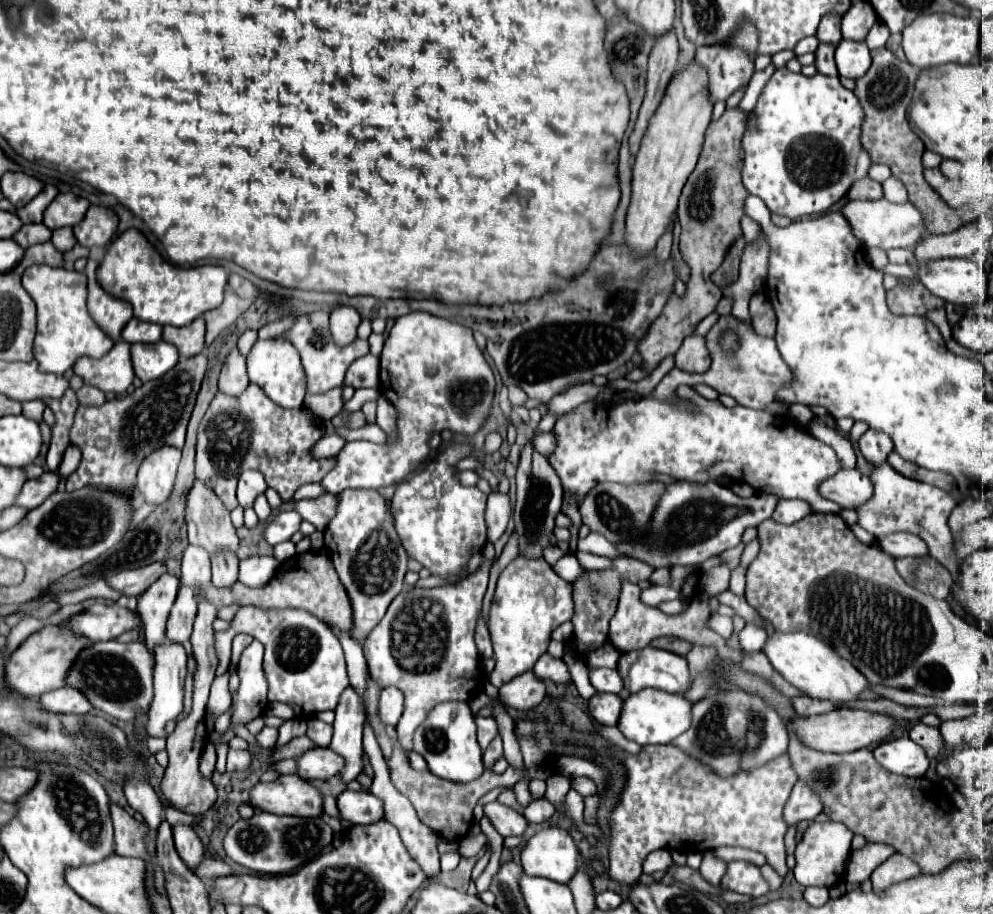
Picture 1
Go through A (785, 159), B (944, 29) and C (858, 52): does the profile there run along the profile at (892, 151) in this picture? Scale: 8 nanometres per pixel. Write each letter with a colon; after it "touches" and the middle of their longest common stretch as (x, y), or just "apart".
A: touches (861, 127)
B: touches (913, 64)
C: touches (868, 68)

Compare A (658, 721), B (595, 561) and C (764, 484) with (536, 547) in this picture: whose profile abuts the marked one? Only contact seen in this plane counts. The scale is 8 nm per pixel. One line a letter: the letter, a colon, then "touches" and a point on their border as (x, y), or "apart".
A: apart
B: apart
C: touches (556, 472)

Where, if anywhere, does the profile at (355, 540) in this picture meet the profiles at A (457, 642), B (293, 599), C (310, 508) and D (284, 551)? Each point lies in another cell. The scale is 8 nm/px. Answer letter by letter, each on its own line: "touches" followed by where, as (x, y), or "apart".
A: touches (383, 615)
B: touches (342, 585)
C: touches (332, 514)
D: apart

